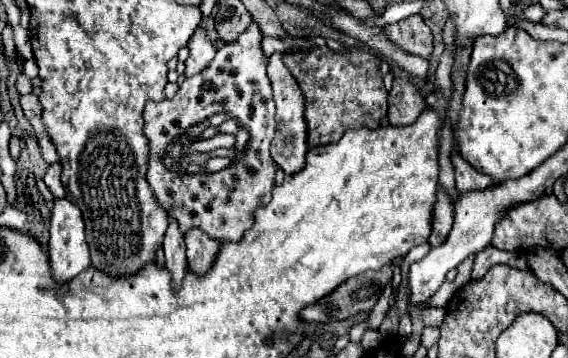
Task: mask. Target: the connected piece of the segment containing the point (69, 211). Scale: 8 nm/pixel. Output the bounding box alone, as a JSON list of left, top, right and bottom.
[49,197,89,283]

